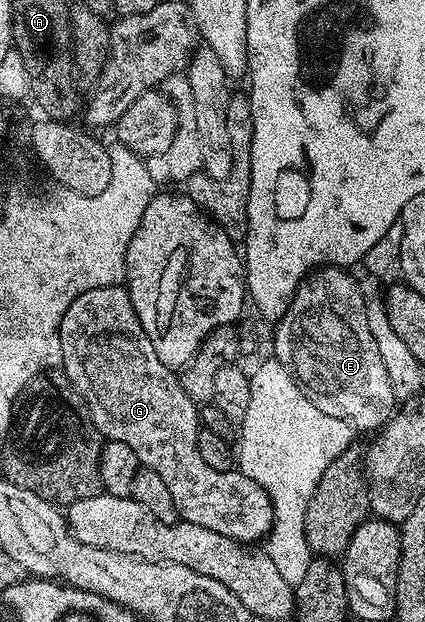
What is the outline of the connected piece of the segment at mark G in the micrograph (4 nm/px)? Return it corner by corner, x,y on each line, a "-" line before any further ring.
103,286
87,290
71,302
68,313
61,319
61,368
81,395
81,401
102,437
127,442
142,466
155,470
155,474
163,478
167,490
171,490
171,498
175,498
178,517
184,523
207,526
207,530
246,542
261,542
268,537
273,526
273,501
269,499
269,493
241,471
211,470
211,466
199,458
198,405
187,398
178,373
159,362
159,354
155,354
155,346
151,346
147,330
143,330
139,314
135,314
135,306
131,306
128,288

